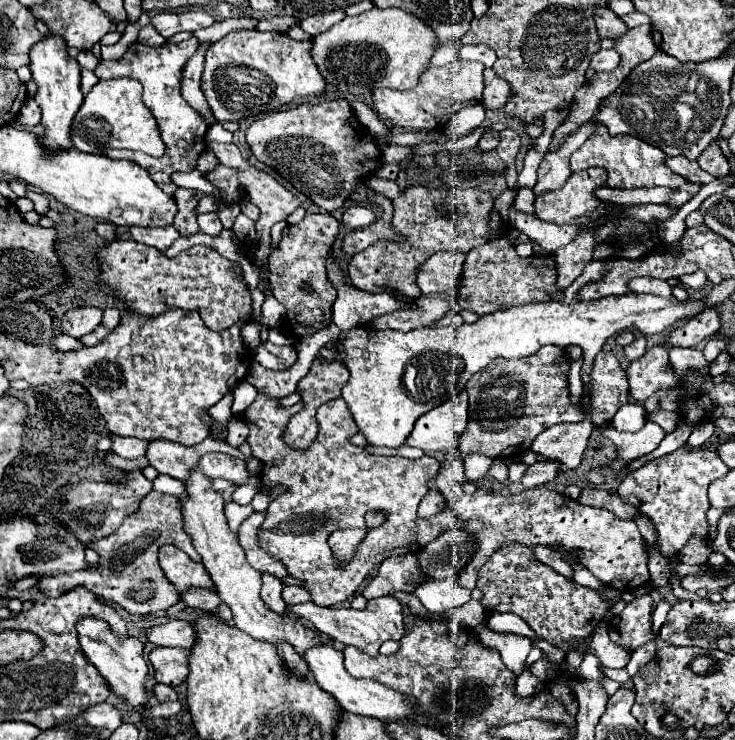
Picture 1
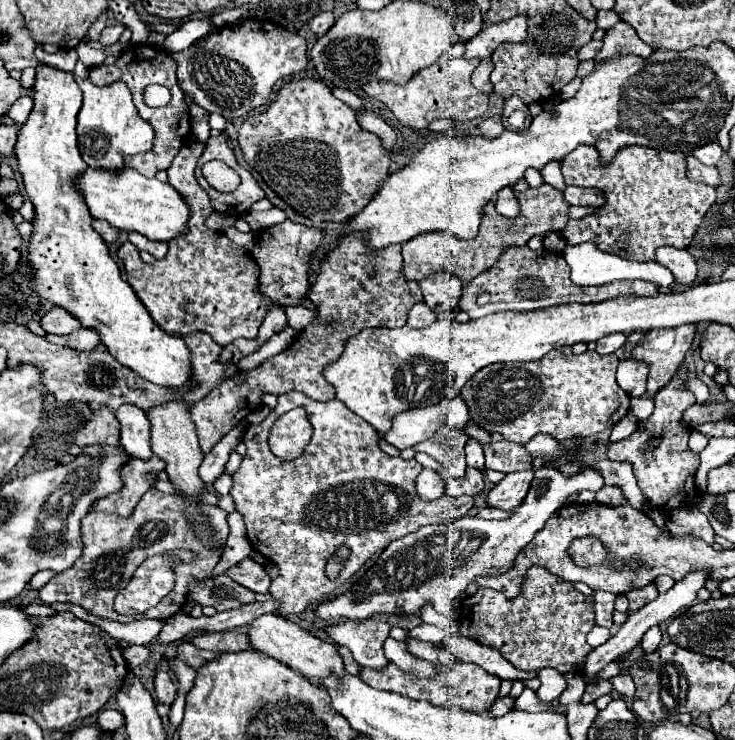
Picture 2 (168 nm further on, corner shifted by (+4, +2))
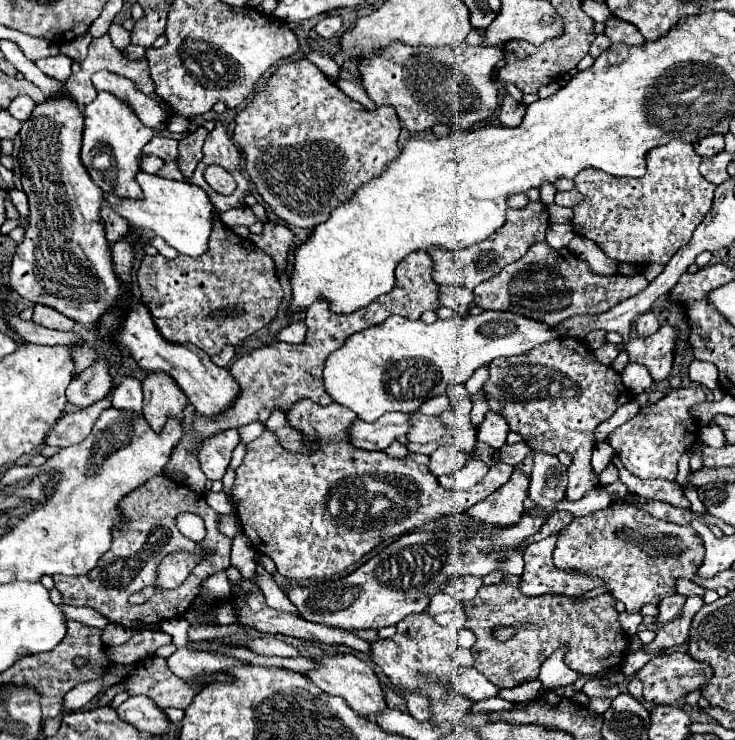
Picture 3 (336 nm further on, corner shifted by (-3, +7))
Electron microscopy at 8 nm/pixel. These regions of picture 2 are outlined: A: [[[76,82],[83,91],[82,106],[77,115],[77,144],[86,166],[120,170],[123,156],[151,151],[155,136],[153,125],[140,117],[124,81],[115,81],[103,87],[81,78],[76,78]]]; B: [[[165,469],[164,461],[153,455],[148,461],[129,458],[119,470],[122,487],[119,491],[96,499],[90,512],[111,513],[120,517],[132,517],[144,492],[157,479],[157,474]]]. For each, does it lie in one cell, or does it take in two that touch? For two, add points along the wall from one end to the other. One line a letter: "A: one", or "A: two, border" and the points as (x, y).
A: one
B: one

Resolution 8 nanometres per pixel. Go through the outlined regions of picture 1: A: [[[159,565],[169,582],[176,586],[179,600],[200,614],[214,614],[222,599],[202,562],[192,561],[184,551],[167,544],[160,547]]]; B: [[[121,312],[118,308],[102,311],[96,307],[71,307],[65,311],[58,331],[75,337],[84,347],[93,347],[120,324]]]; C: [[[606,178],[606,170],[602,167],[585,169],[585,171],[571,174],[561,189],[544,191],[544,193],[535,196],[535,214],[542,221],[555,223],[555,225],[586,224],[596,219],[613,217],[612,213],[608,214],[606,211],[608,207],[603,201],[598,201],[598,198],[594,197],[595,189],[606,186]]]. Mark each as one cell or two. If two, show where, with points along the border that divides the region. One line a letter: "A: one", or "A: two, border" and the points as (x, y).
A: two, border (214, 590), (188, 588), (179, 595)
B: two, border (103, 311), (99, 325), (78, 339)
C: one

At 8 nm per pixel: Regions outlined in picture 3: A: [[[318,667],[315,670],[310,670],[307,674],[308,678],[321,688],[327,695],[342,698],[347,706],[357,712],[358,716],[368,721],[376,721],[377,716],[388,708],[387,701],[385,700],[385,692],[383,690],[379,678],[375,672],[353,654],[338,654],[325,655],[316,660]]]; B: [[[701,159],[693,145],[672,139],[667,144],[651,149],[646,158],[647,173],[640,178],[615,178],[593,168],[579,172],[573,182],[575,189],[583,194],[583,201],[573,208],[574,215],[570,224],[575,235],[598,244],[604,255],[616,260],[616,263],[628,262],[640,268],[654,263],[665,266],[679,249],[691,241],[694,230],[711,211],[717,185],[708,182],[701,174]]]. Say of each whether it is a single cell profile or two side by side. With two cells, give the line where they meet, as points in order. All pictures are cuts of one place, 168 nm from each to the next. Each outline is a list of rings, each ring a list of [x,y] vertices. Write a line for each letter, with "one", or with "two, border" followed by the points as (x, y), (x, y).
A: one
B: one

